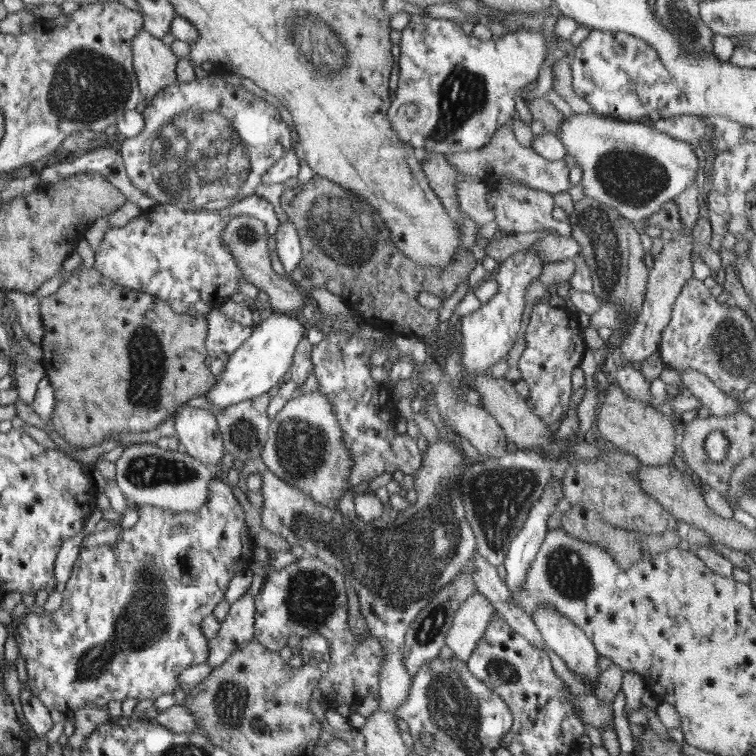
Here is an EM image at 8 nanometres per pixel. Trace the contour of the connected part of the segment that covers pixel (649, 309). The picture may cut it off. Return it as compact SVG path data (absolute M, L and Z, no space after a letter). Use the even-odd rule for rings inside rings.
M696 180L692 185L688 185L686 190L682 191L675 202L679 209L683 229L675 233L675 238L664 245L663 251L656 256L653 265L649 269L647 288L642 304L642 310L637 316L636 323L631 328L631 334L621 342L620 358L617 363L622 362L621 366L632 365L634 362L640 362L654 352L659 350L659 341L662 338L662 331L670 322L672 308L680 294L682 287L696 275L696 265L692 261L692 252L698 249L696 244L692 244L692 228L698 220L698 216L703 209L698 203L698 186Z

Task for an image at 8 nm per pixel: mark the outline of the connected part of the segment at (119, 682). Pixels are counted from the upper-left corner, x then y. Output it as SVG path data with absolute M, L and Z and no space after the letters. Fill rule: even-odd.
M212 482L209 485L209 500L198 511L171 512L158 509L154 506L143 507L139 512L138 522L129 530L121 530L120 535L110 544L101 544L80 550L73 565L72 574L67 581L66 589L63 591L63 601L57 610L40 616L34 614L24 616L21 619L19 630L14 629L12 634L18 640L19 654L24 656L28 673L28 684L31 693L40 699L44 706L50 710L67 713L76 712L80 708L106 709L108 702L118 700L124 702L128 698L138 698L138 700L155 700L164 693L174 694L175 689L182 688L183 683L179 680L182 672L186 668L194 668L194 664L206 664L210 659L210 641L206 638L203 625L206 616L212 614L218 602L224 600L224 594L228 590L230 580L245 572L252 564L253 548L252 540L248 536L248 528L244 522L244 512L242 506L236 502L232 490L224 482Z

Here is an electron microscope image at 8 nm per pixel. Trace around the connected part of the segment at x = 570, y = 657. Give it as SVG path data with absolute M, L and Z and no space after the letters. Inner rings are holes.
M538 606L532 618L534 618L534 624L538 627L538 632L542 635L545 644L564 660L566 666L572 671L572 674L574 674L584 686L590 689L589 692L594 692L599 682L599 654L588 636L586 636L572 620L568 620L566 616L562 616L560 612L556 612L552 606L548 606L548 608Z

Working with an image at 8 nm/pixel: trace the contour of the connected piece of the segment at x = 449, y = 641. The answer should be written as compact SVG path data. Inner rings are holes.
M476 593L458 608L457 616L446 634L445 644L454 652L454 657L468 660L485 636L496 607L490 599Z

